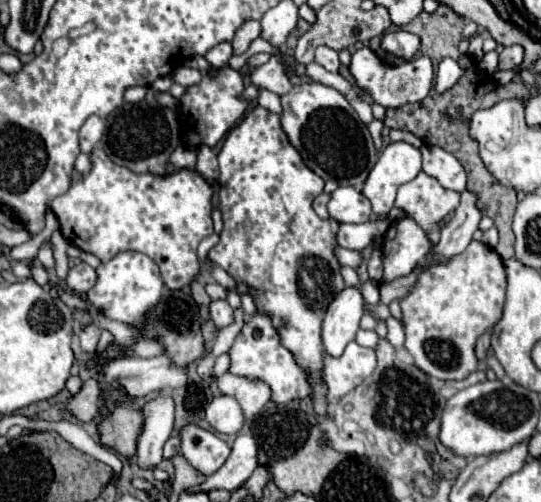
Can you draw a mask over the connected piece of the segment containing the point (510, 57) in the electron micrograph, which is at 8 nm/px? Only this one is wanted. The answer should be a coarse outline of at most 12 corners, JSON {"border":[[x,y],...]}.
{"border":[[521,46],[499,54],[497,70],[513,70],[523,60]]}

